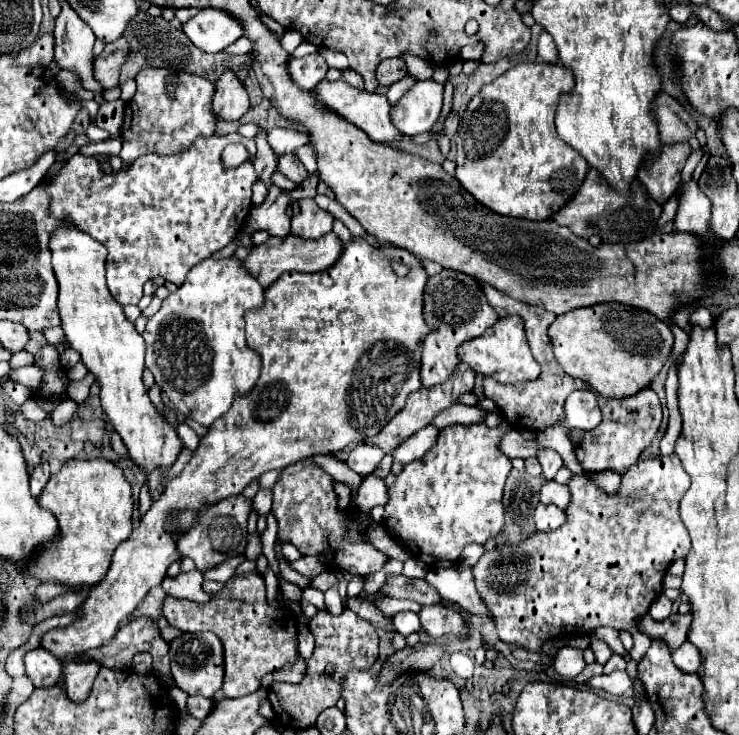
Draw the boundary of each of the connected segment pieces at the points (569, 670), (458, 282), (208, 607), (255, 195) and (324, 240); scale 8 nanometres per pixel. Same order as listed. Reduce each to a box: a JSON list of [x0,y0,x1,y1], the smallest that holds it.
[[554,647,586,679],[420,269,498,387],[162,571,298,697],[252,181,268,207],[244,231,344,287]]

